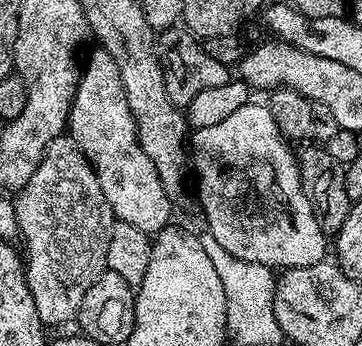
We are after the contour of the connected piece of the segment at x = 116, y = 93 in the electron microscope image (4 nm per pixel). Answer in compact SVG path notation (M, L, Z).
M99 48L93 50L88 62L86 58L76 98L72 101L70 137L73 142L84 142L88 150L100 150L100 114L104 114L104 102L108 102L108 154L104 154L104 158L96 154L96 163L92 165L96 169L98 184L102 184L102 192L115 221L134 224L134 228L142 228L142 232L155 236L173 221L174 203L162 188L162 180L158 180L150 156L142 152L130 104L126 104L122 76L118 76L118 64L110 60L110 52Z

